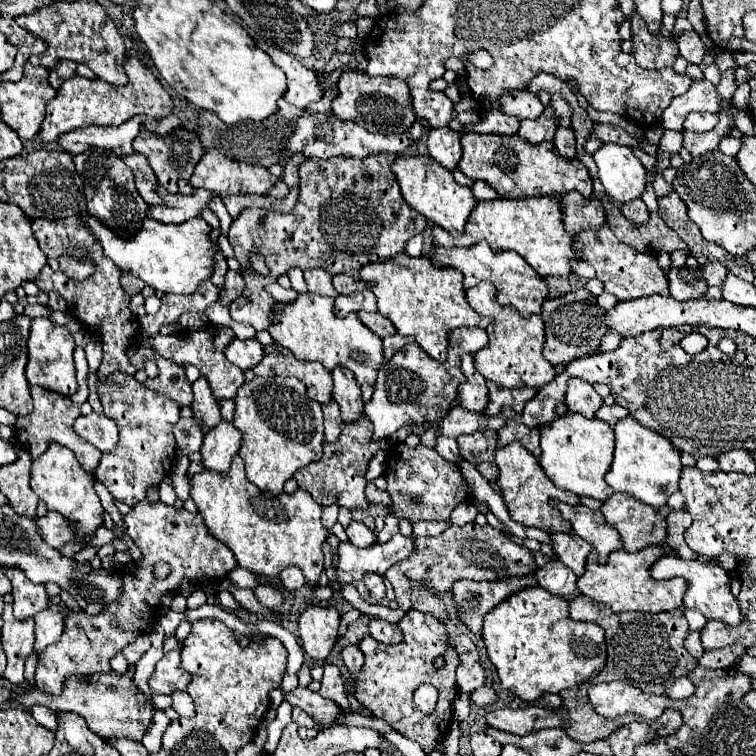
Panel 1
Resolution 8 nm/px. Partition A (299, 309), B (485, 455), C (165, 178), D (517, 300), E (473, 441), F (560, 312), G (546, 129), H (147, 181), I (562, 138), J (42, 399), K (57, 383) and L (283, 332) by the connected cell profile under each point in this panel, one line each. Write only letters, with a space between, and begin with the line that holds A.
A L
B E
C
D
F
G
H
I
J
K

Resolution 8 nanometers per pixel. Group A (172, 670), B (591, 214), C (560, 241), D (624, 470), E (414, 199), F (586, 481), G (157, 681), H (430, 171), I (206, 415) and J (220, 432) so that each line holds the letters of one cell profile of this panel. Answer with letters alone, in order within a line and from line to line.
A G
B
C
D
E H
F
I
J

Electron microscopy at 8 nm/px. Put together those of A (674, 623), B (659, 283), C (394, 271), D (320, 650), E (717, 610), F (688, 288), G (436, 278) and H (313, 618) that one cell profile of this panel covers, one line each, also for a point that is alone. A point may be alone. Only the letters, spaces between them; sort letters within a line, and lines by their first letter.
A
B
C G
D H
E
F

